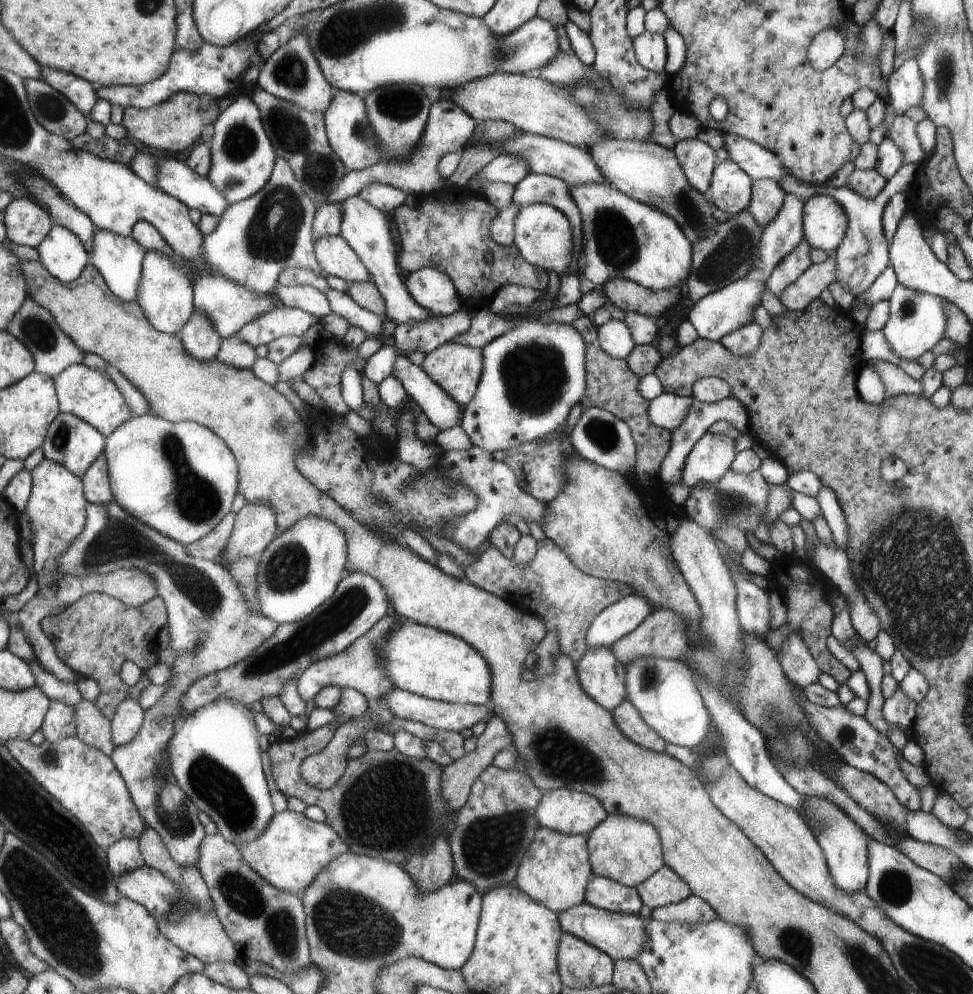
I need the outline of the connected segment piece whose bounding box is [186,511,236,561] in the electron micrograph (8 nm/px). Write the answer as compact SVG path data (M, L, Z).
M230 511L216 525L212 532L208 532L204 538L186 545L186 550L194 558L212 559L215 558L228 546L228 540L232 536L236 514Z

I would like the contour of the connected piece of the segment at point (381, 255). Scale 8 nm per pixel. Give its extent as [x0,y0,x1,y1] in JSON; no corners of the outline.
[340,194,440,324]

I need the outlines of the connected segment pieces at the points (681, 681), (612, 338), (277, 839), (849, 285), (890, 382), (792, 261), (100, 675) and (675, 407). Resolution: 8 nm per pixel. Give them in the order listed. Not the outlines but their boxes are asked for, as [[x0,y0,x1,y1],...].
[[627,656,711,749],[598,317,636,359],[239,809,349,899],[780,163,918,296],[869,361,923,397],[766,238,814,295],[42,592,166,721],[648,393,696,432]]

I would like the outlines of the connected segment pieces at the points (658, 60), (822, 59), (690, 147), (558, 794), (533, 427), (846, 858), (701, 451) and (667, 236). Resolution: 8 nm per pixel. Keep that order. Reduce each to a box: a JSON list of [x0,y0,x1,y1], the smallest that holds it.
[[633,31,666,74],[808,28,848,72],[672,137,717,193],[536,788,608,834],[461,316,587,453],[799,796,870,894],[684,430,736,488],[570,182,692,292]]

